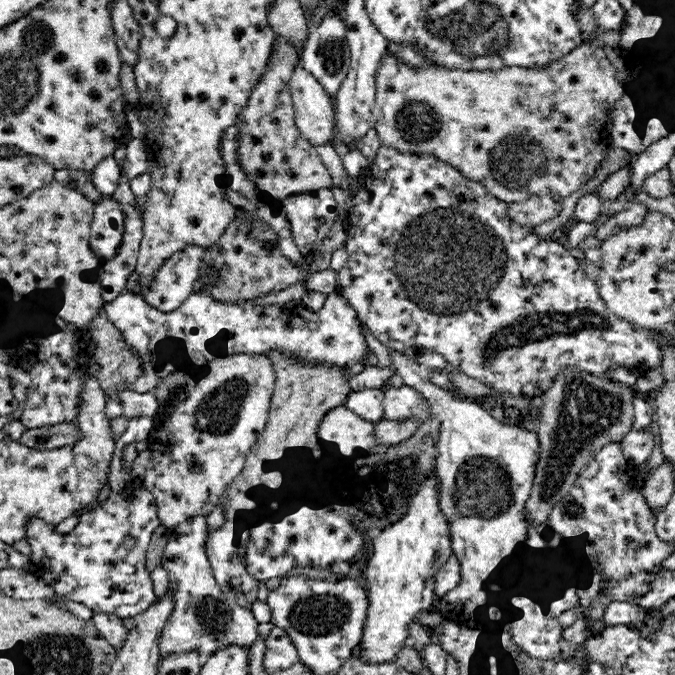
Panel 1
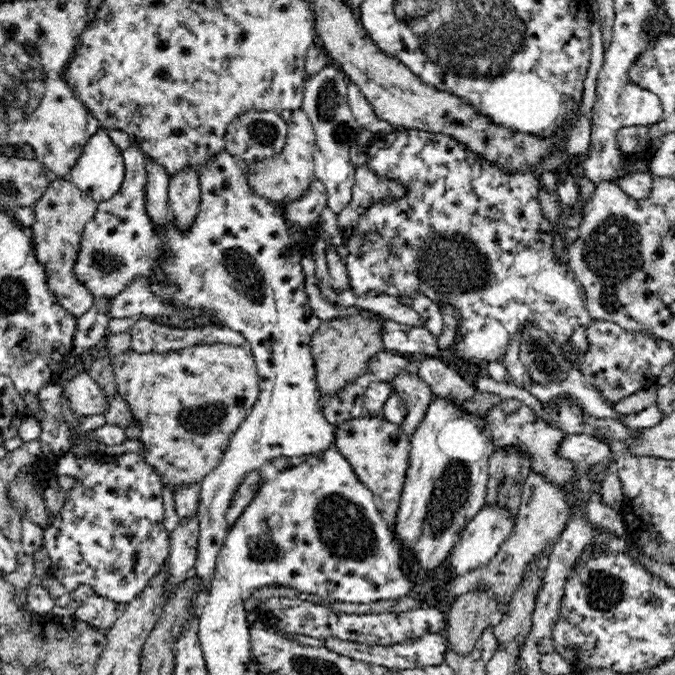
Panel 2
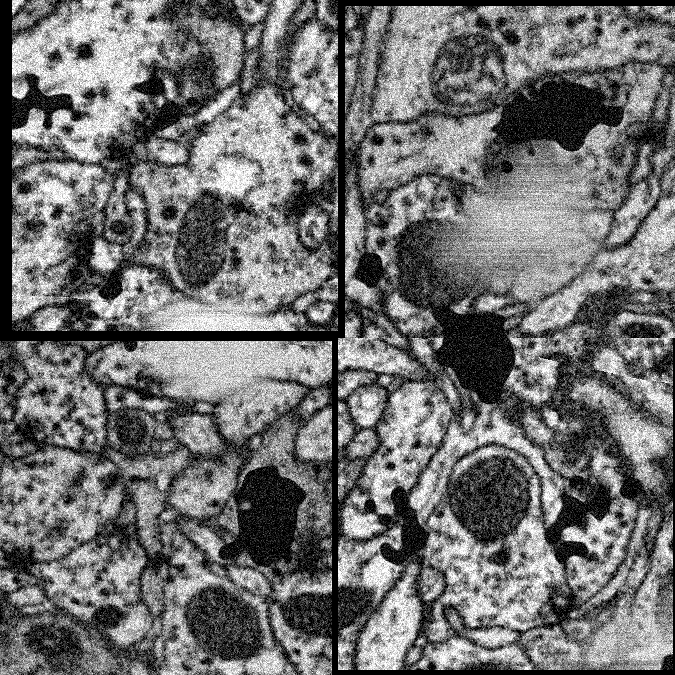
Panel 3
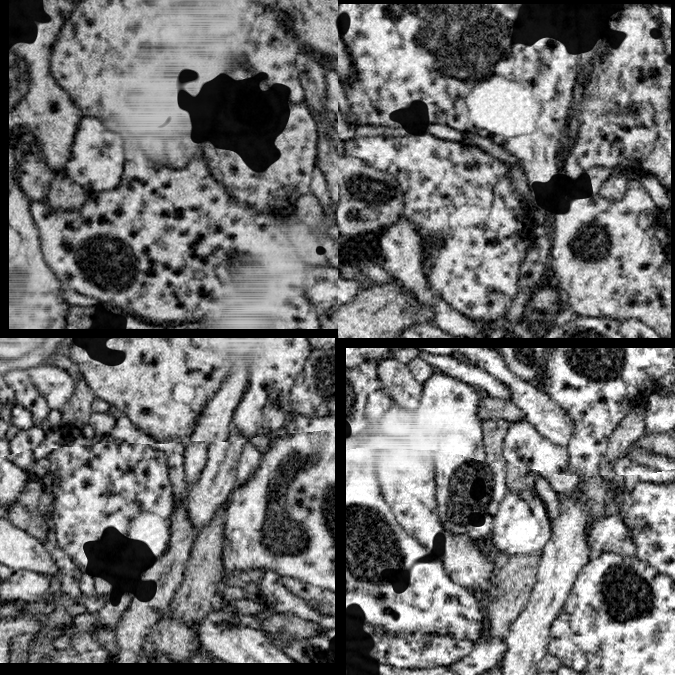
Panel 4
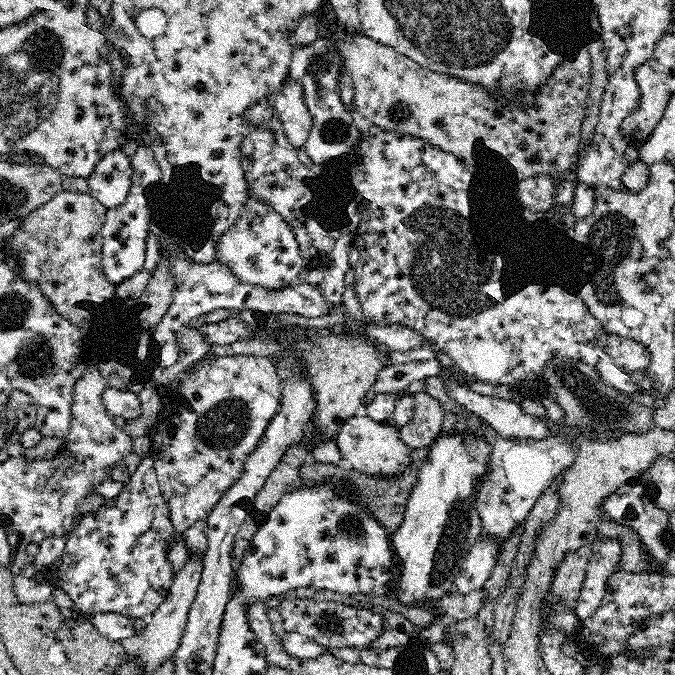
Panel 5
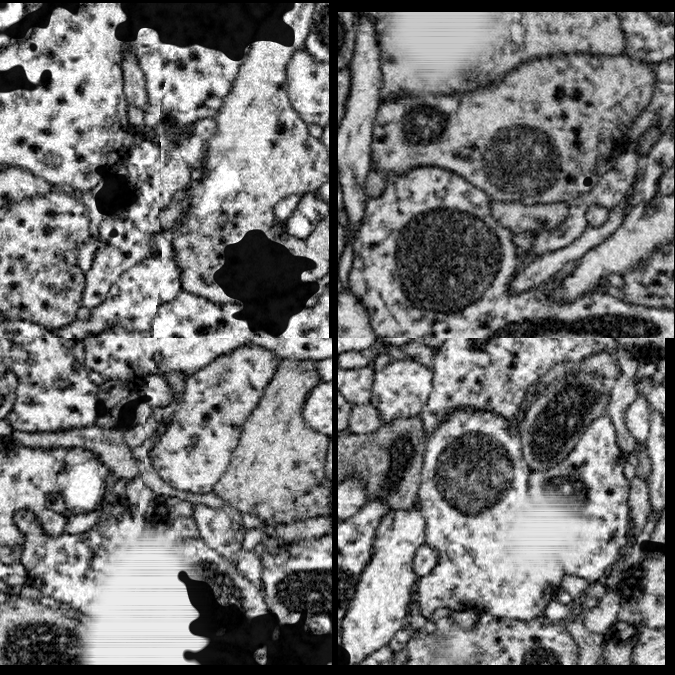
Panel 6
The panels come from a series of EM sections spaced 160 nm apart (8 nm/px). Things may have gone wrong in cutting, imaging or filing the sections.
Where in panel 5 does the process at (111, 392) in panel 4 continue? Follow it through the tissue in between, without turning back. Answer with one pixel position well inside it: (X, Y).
(212, 417)

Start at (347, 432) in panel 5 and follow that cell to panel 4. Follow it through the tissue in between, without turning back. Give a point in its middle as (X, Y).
(405, 470)

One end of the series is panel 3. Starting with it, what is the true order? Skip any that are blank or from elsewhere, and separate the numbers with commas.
3, 6, 1, 5, 2, 4

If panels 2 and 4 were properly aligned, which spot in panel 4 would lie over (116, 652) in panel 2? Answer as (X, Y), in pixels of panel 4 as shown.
(124, 639)

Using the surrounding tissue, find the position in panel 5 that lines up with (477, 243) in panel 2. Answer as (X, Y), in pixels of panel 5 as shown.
(466, 236)

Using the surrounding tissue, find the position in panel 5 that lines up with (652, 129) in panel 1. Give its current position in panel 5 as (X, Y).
(641, 122)

